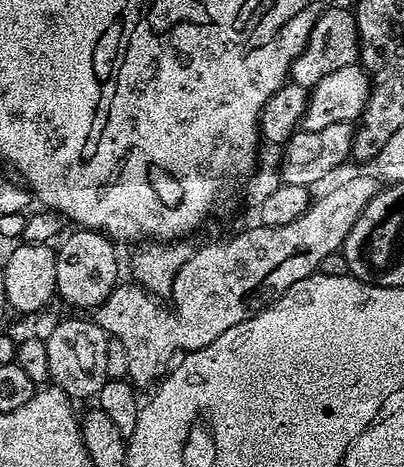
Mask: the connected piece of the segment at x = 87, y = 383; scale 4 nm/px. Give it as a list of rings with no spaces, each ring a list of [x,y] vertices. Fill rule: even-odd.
[[[95,319],[88,320],[64,320],[61,324],[56,324],[52,328],[52,333],[46,336],[44,345],[46,346],[46,359],[50,362],[49,381],[55,387],[60,388],[73,401],[88,400],[99,397],[102,386],[108,381],[106,374],[106,350],[110,343],[107,332],[103,332],[95,322]]]

